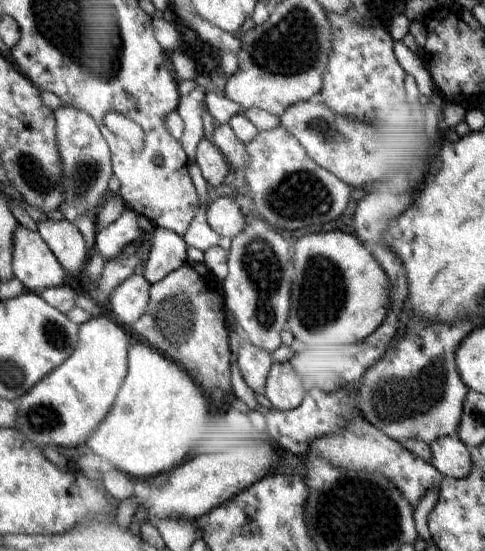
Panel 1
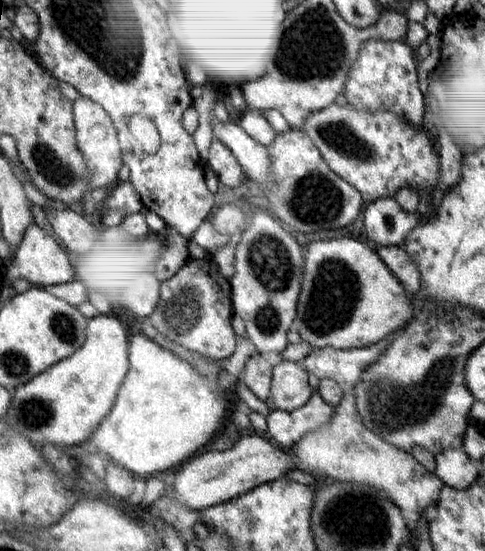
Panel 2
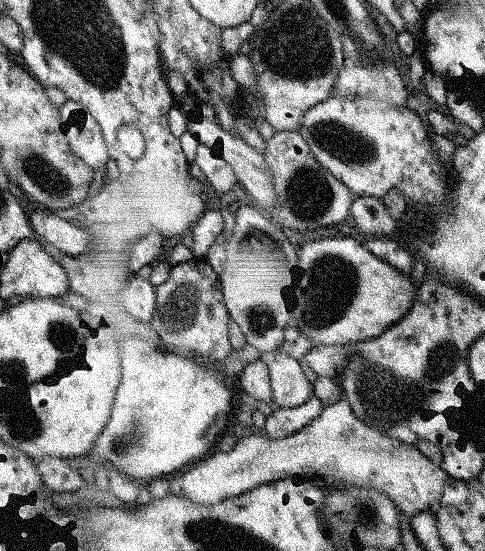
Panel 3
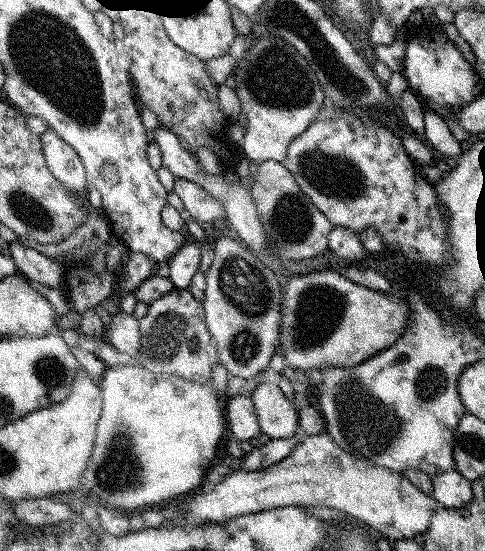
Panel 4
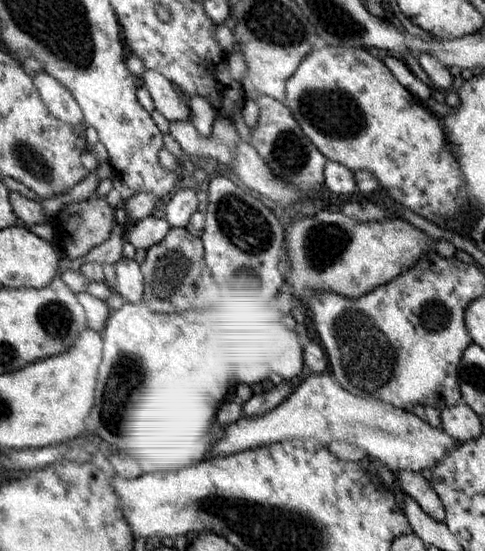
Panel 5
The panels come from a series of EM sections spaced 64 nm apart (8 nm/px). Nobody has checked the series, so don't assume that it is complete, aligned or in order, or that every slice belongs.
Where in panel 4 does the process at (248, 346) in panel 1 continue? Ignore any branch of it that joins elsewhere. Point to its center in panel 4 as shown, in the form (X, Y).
(241, 417)

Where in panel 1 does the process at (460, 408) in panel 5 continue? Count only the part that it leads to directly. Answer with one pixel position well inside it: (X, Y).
(449, 455)

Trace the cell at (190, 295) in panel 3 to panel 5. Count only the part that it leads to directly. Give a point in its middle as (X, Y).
(177, 280)

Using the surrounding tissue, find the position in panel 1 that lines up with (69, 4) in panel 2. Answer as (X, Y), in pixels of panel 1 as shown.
(50, 11)

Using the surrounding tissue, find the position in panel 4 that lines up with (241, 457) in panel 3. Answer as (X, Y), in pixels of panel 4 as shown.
(226, 487)

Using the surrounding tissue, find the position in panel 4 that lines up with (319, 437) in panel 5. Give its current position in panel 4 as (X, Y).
(314, 502)

